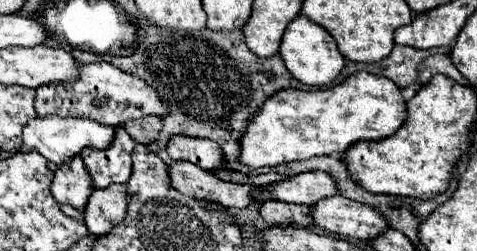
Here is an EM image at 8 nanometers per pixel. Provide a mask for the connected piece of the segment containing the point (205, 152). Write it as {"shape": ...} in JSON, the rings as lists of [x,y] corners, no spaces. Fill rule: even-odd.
{"shape":[[[173,137],[167,143],[167,151],[177,161],[191,161],[205,171],[227,169],[227,161],[221,153],[221,147],[205,139],[181,139]]]}

